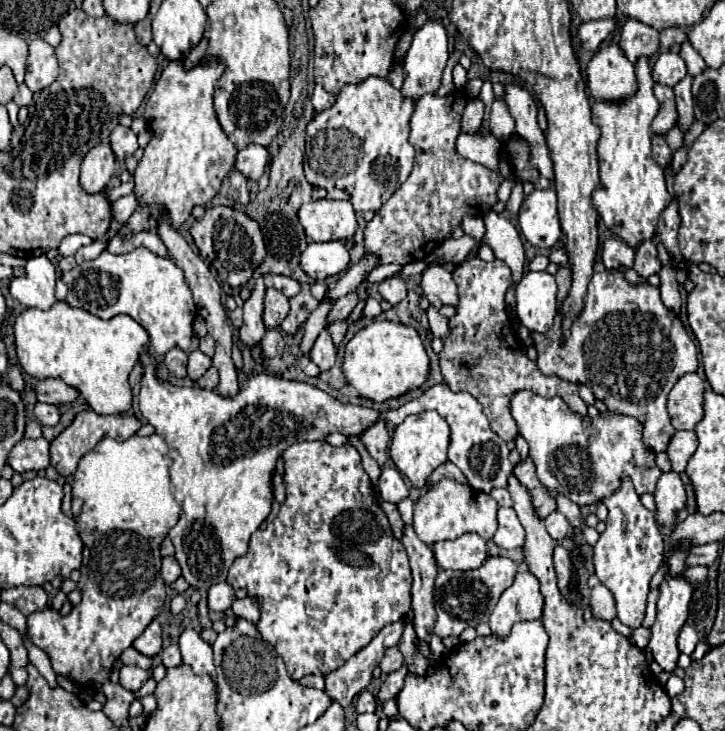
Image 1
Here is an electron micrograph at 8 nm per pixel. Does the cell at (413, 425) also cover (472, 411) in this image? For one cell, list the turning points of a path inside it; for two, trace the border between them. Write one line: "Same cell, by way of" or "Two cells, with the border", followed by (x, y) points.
Two cells, with the border (393, 428), (400, 424), (400, 422), (403, 422), (408, 416), (420, 414), (420, 412), (438, 412), (446, 420), (450, 429), (448, 458)

